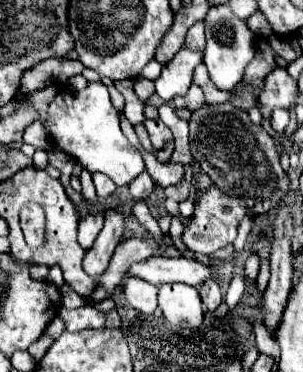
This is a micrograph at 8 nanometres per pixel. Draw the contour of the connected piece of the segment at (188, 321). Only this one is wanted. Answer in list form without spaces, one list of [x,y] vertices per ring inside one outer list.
[[[163,284],[159,308],[171,326],[197,328],[203,322],[203,304],[197,288],[187,284]]]

